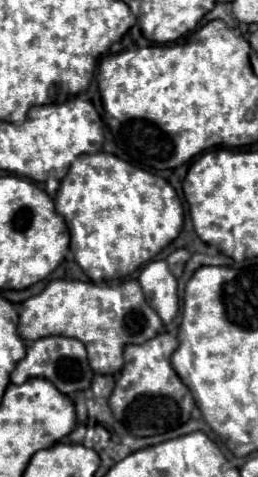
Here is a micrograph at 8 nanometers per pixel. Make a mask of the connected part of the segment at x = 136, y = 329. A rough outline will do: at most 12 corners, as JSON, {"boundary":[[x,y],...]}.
{"boundary":[[54,279],[21,305],[25,341],[83,341],[93,373],[163,329],[135,279]]}

